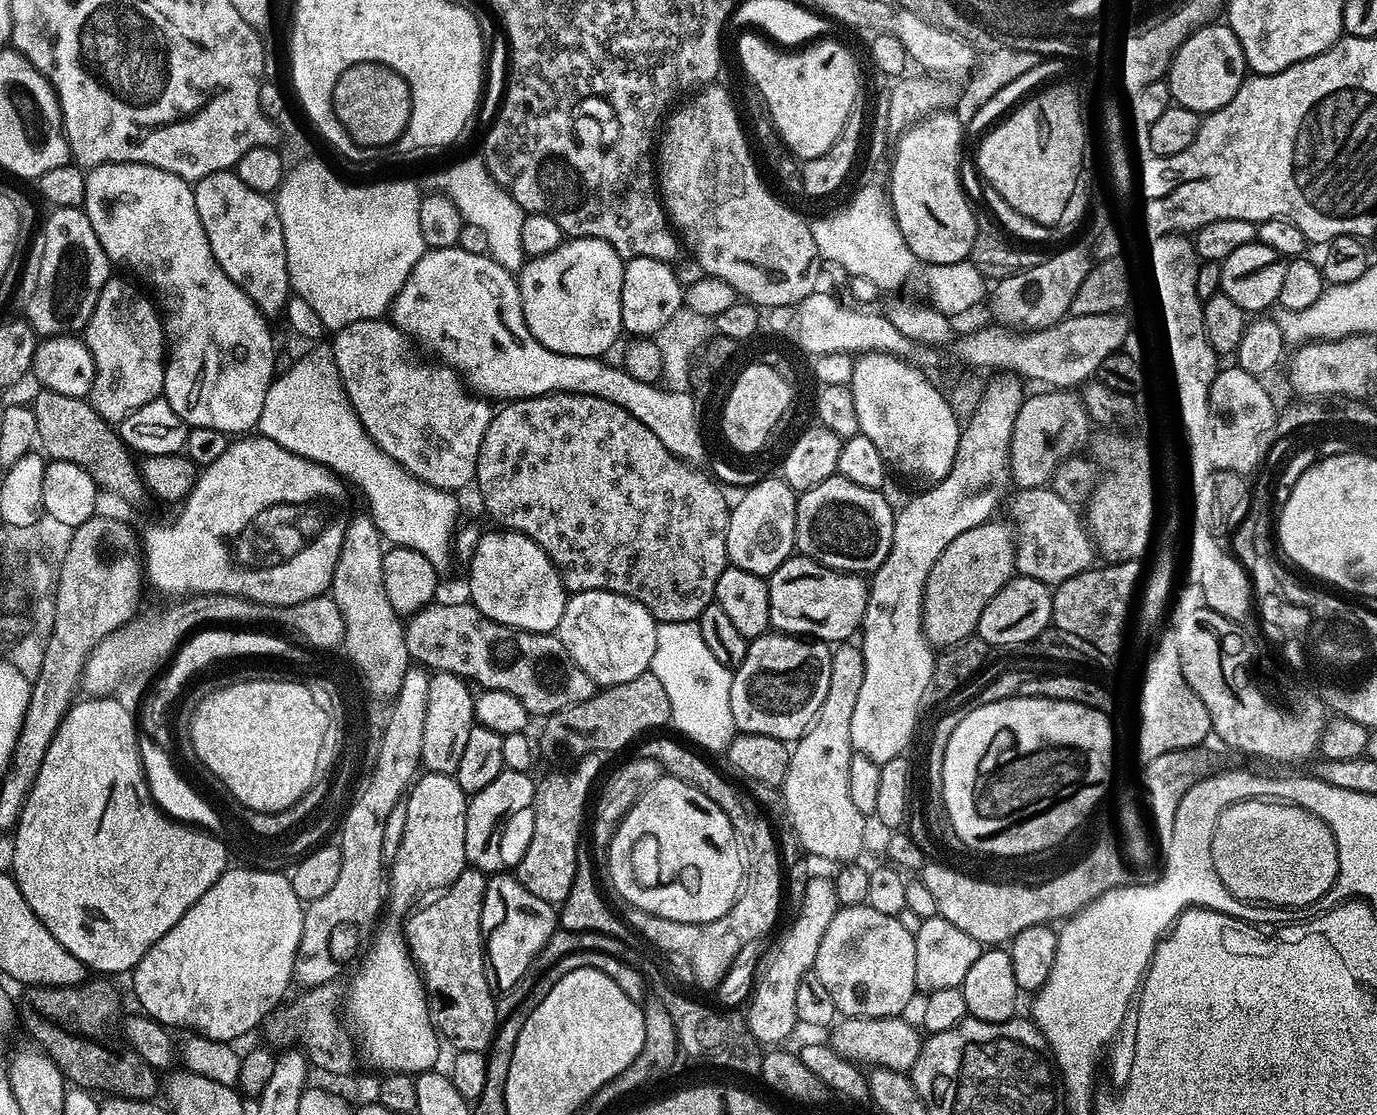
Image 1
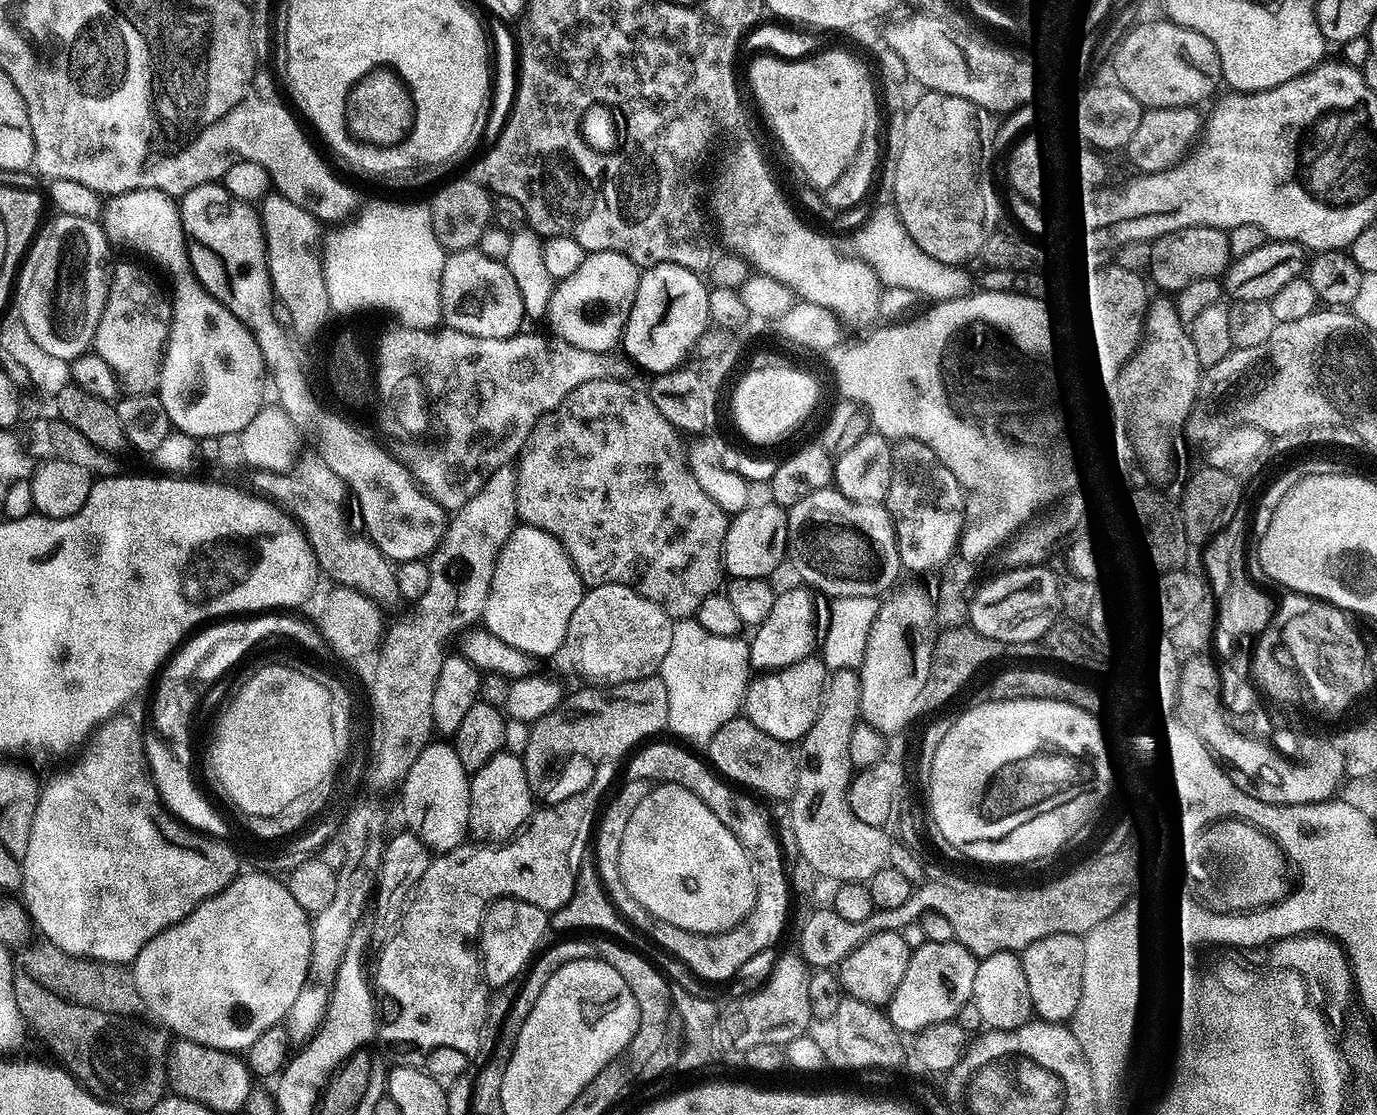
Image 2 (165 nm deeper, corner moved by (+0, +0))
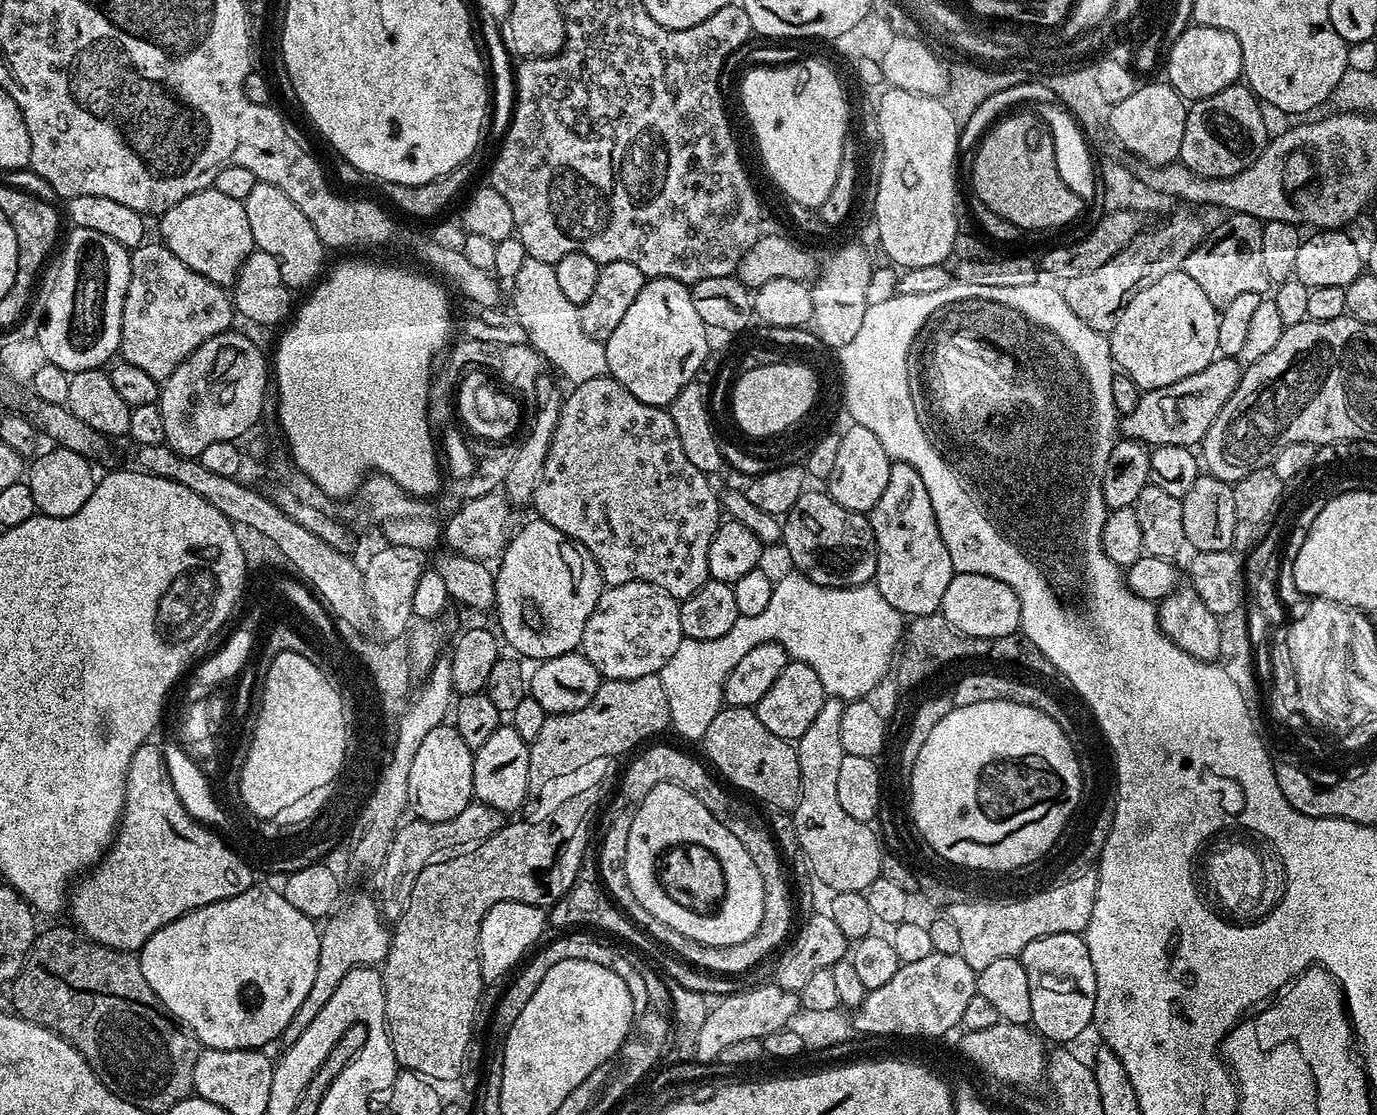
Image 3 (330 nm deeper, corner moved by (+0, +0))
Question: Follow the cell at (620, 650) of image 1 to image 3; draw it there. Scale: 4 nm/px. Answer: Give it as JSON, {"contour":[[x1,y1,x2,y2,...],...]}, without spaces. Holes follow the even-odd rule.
{"contour":[[635,580,601,591,598,606,586,622,580,648,604,680,629,680,659,674,683,639,678,601,650,582]]}

